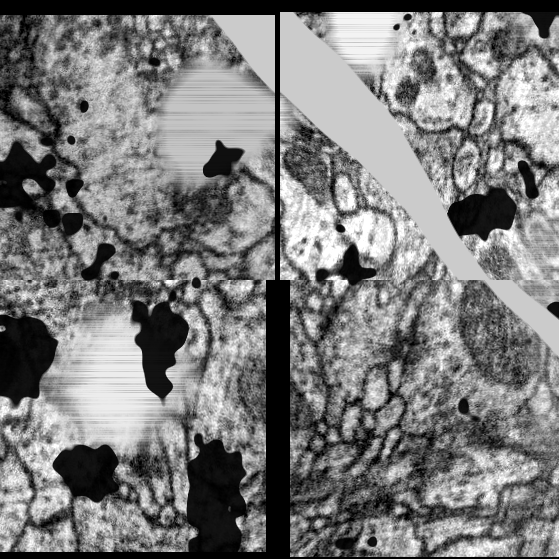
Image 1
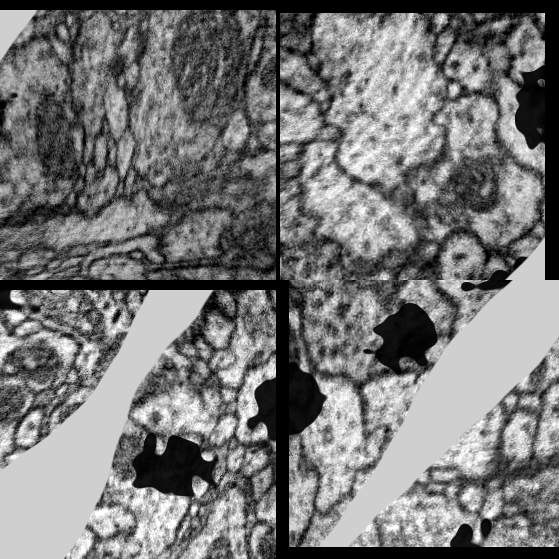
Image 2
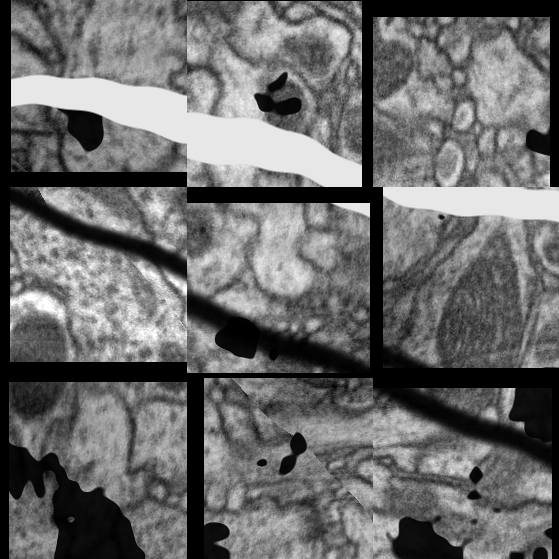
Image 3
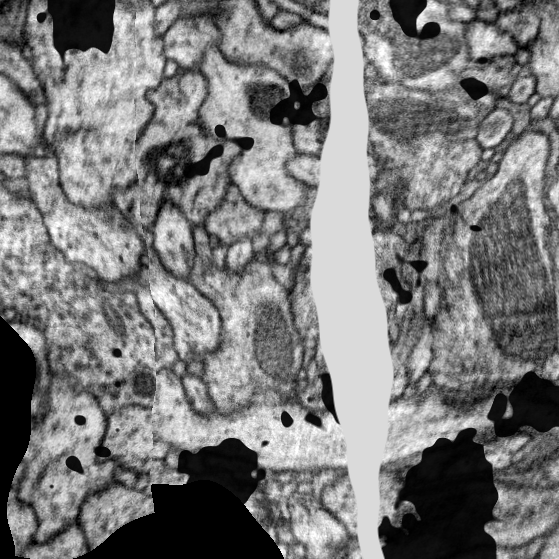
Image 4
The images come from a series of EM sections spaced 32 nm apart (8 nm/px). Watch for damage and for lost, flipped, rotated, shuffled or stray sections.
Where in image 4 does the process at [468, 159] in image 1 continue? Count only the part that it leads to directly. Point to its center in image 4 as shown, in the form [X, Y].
[497, 127]

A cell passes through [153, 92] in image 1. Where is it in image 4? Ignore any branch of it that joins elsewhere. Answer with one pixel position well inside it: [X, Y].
[169, 13]

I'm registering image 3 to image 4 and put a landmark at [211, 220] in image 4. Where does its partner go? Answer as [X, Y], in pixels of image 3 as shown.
[218, 295]

